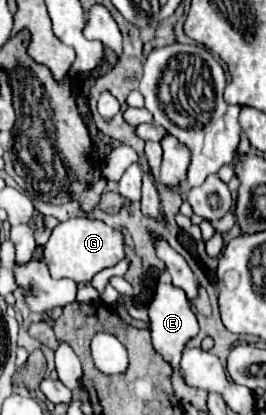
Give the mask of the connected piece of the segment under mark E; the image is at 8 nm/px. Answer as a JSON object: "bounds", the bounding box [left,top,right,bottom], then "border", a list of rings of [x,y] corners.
{"bounds":[148,283,198,367],"border":[[[158,283],[154,297],[148,305],[148,313],[150,313],[150,331],[152,331],[152,345],[154,349],[172,365],[178,367],[182,357],[182,349],[186,347],[186,343],[196,337],[198,333],[198,321],[194,317],[194,313],[190,311],[190,303],[186,299],[186,293],[182,293],[182,289],[168,285],[168,283]]]}

